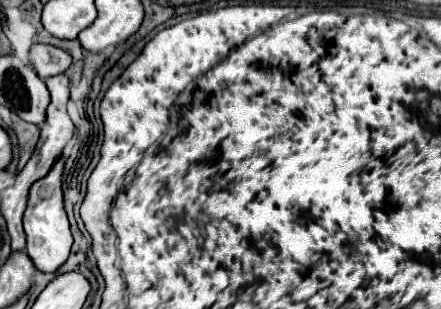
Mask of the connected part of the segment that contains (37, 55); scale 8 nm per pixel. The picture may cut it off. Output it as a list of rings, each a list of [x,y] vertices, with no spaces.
[[[33,44],[29,48],[29,60],[35,66],[39,76],[55,76],[63,74],[71,66],[71,56],[49,44]]]

